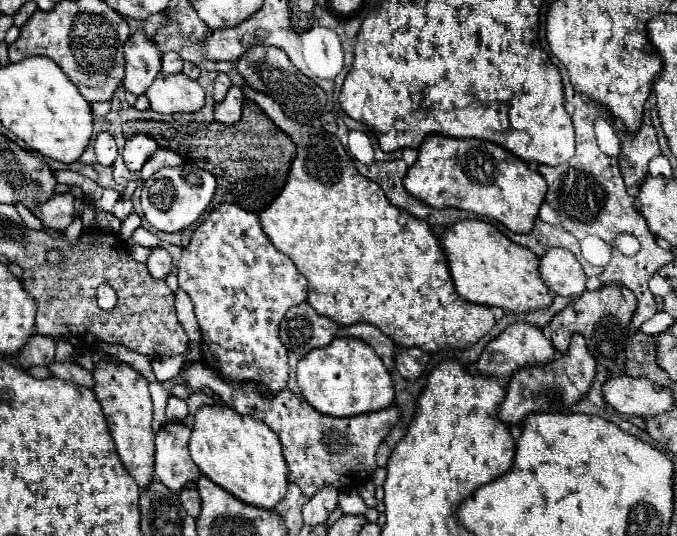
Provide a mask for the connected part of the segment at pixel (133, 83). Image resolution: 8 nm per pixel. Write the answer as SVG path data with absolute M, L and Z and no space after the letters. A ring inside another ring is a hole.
M137 29L125 41L125 79L123 87L135 95L143 95L151 81L161 71L161 51L159 45L143 31Z

